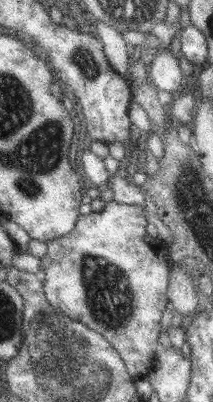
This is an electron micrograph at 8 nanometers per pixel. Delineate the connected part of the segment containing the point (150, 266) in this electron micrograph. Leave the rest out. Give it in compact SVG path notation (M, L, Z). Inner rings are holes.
M108 201L98 213L79 215L72 231L48 242L46 253L39 259L46 302L70 319L86 325L86 329L90 327L100 333L118 352L126 371L134 378L147 373L159 350L160 317L168 303L168 267L173 263L166 240L146 234L145 214L142 206Z

